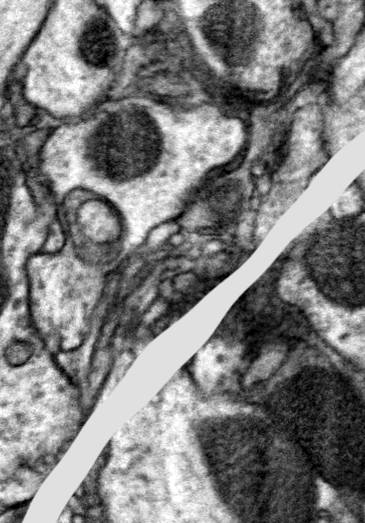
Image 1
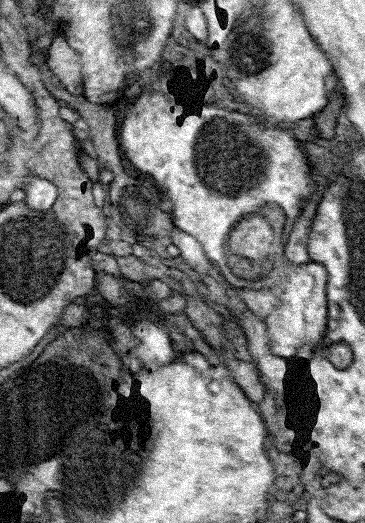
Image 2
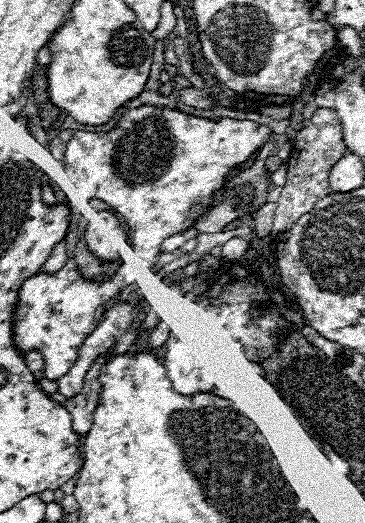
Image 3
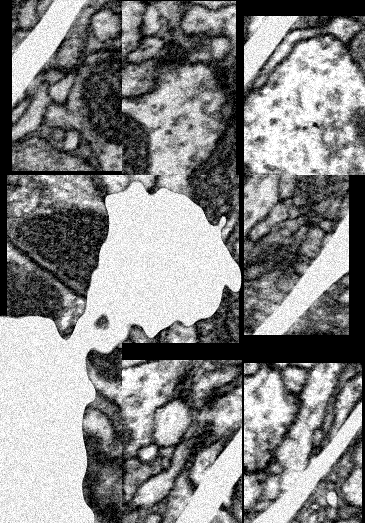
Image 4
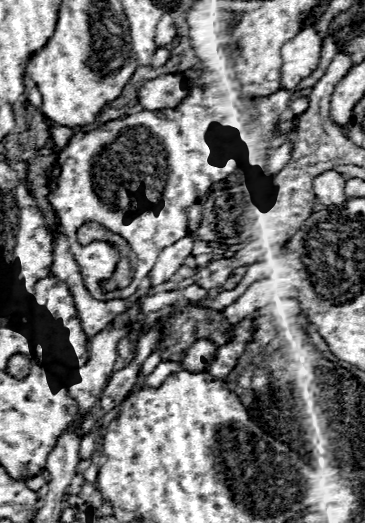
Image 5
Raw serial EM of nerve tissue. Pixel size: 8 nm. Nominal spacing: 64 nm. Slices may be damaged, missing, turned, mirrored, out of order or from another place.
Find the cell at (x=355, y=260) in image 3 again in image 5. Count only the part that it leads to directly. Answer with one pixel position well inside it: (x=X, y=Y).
(x=330, y=264)

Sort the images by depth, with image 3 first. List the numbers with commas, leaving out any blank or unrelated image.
3, 1, 2, 5, 4

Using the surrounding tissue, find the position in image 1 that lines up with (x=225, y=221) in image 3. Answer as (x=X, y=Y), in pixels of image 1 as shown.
(x=206, y=224)

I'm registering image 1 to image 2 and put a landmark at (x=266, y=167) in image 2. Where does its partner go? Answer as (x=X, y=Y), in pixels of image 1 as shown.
(x=81, y=155)

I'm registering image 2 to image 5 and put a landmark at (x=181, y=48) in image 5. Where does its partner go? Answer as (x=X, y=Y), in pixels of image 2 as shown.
(x=179, y=38)

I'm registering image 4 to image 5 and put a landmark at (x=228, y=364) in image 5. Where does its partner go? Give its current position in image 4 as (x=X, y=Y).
(x=356, y=29)

